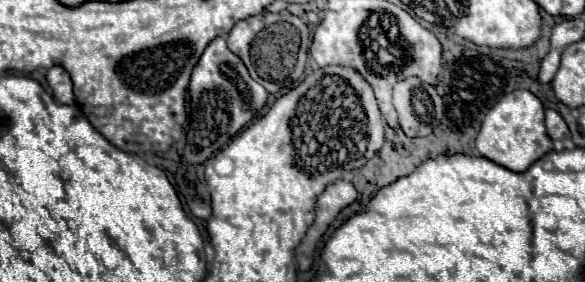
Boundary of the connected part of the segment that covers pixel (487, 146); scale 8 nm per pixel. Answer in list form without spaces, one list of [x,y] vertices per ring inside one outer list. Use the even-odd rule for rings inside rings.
[[[525,89],[507,93],[495,107],[491,107],[477,135],[479,155],[511,171],[525,171],[531,163],[541,159],[551,149],[553,149],[553,141],[545,129],[543,103],[539,101],[539,97],[535,97],[531,91],[525,91]],[[539,143],[545,143],[545,149]]]

